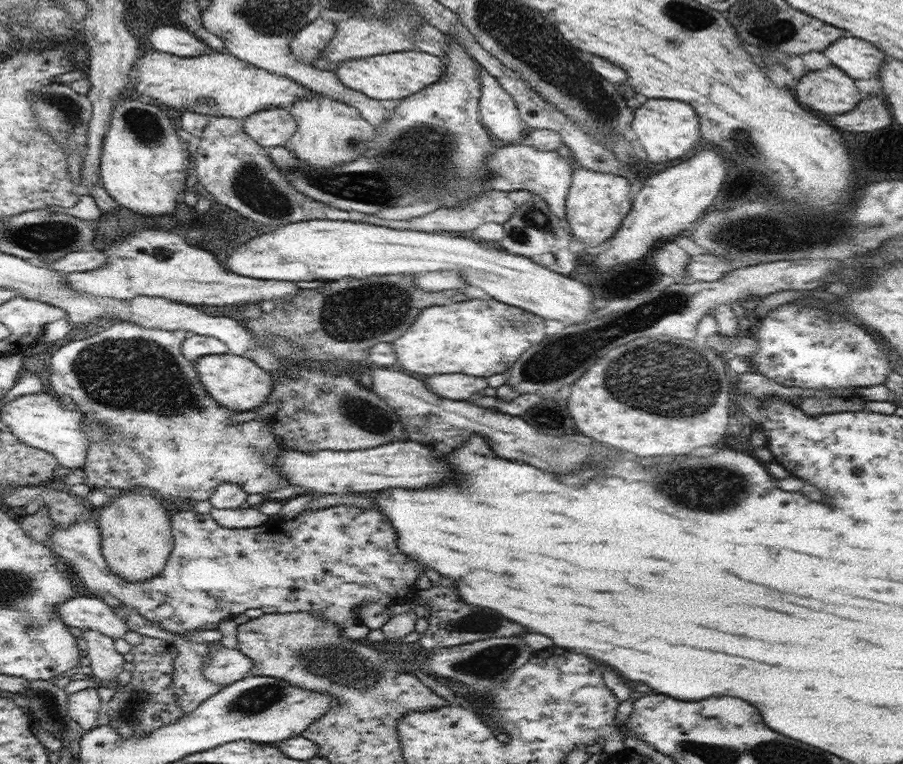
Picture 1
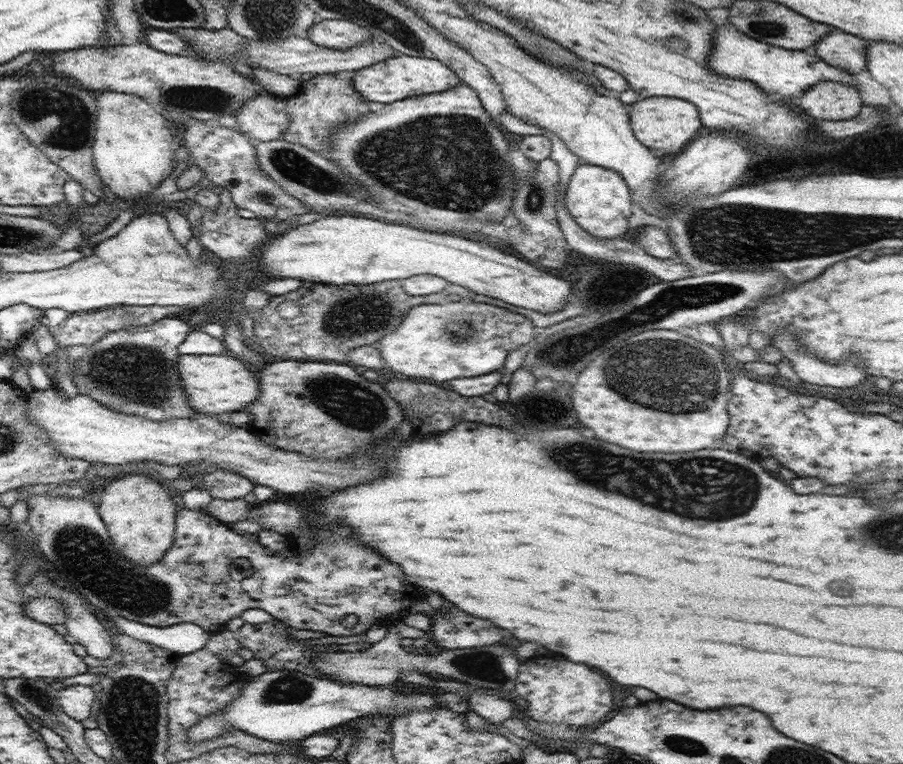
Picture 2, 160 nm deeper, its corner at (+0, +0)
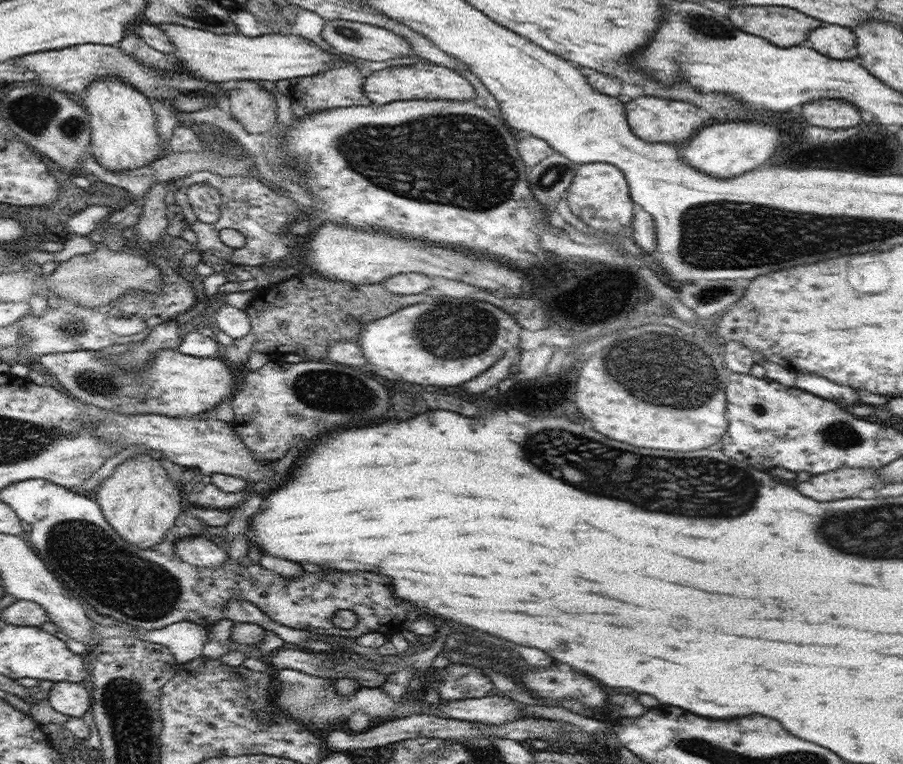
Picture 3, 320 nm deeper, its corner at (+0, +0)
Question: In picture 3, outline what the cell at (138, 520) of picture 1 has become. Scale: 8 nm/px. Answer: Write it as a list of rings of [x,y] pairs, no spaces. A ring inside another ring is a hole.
[[[138,455],[116,465],[114,473],[96,488],[96,501],[105,519],[124,540],[140,548],[152,548],[163,541],[183,511],[185,490],[182,488],[170,479],[159,460]]]

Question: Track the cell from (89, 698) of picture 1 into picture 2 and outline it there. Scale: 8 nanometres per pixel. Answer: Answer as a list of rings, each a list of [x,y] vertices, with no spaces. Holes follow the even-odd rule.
[[[74,684],[59,690],[62,710],[80,722],[90,716],[92,702],[98,698],[98,690],[92,686]]]

